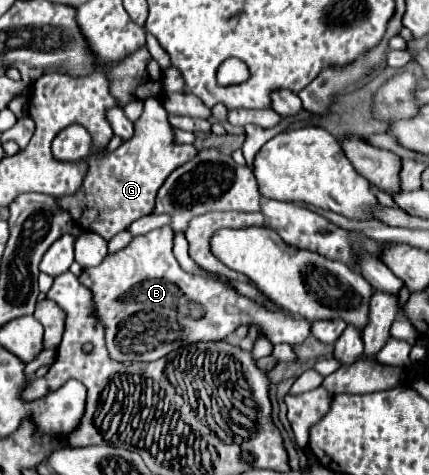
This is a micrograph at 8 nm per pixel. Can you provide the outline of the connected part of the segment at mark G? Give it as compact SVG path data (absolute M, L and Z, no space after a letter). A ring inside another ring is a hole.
M153 98L145 102L143 114L135 122L135 134L113 152L109 152L107 146L93 152L91 136L81 126L69 126L67 132L65 162L85 160L87 172L79 190L71 196L59 196L57 202L71 214L71 218L75 218L75 222L79 222L79 226L83 226L83 230L95 232L105 240L127 230L127 226L137 218L153 214L159 186L175 168L197 156L197 148L193 144L177 144L171 140L173 130L167 122L167 112L161 102Z

